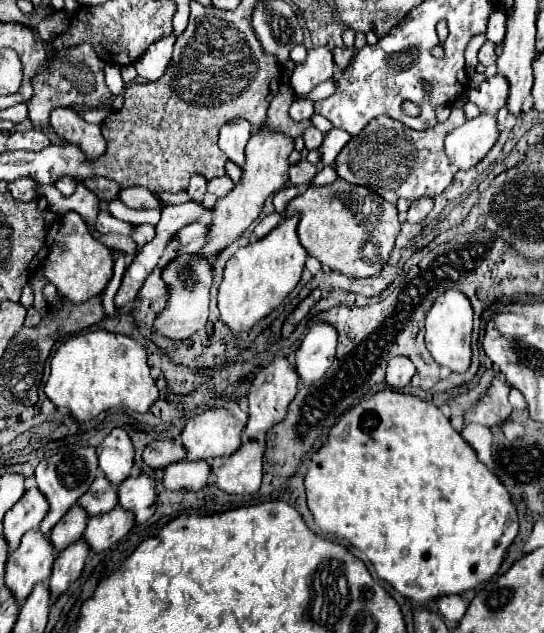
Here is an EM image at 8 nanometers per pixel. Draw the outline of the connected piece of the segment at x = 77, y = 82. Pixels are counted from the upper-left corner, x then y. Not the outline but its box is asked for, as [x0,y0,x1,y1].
[29,43,111,127]

